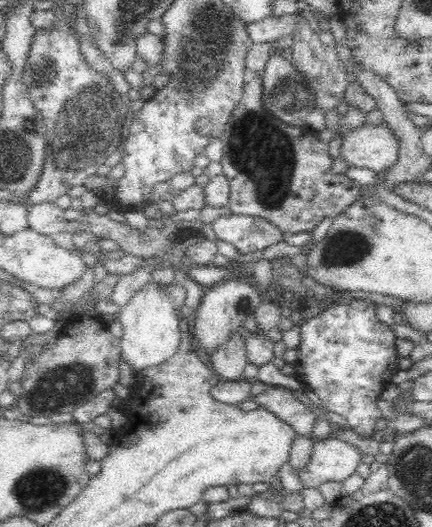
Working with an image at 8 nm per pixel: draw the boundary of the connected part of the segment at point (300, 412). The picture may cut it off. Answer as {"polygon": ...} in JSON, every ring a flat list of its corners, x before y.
{"polygon":[[269,386,266,391,253,399,259,405,276,414,287,423,297,435,309,437,316,421,315,411,301,403,287,388]]}

